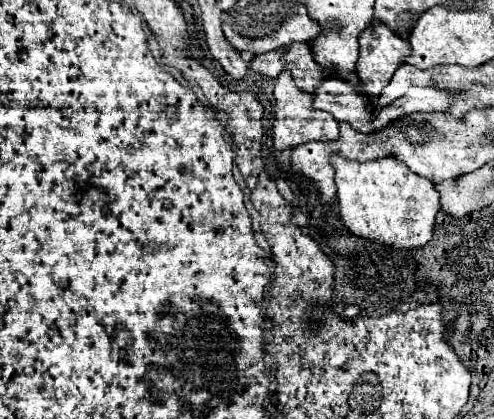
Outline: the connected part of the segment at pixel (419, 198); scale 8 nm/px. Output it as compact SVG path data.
M333 154L331 164L335 168L341 220L353 236L397 252L417 250L431 240L433 222L439 212L439 192L431 180L413 174L395 158L381 158L361 164L347 162L345 158Z

